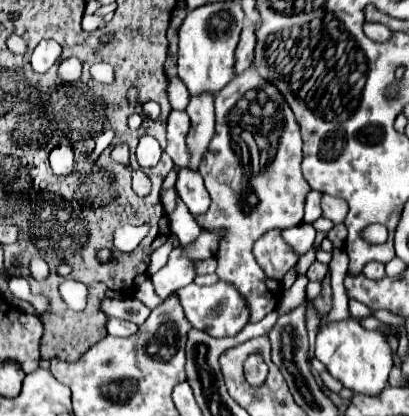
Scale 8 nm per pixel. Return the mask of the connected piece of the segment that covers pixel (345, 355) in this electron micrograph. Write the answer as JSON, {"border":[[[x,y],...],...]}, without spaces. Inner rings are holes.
{"border":[[[356,319],[330,323],[328,327],[320,329],[316,337],[316,359],[324,363],[326,371],[346,389],[370,397],[380,395],[392,369],[392,353],[386,337],[380,331],[364,329]]]}

